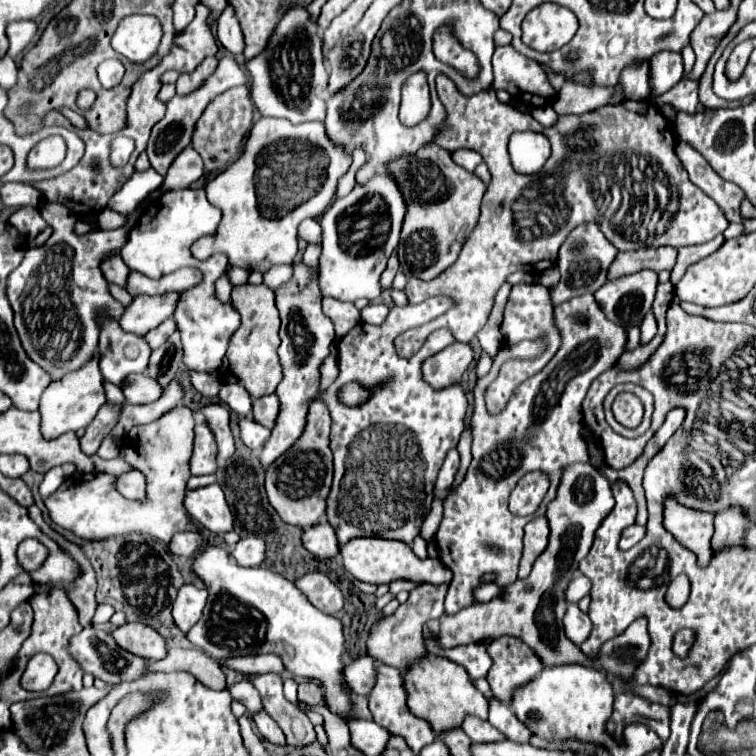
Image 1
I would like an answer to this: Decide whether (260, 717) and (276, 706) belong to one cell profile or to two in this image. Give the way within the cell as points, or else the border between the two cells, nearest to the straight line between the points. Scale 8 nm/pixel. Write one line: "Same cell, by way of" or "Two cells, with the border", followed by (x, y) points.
Two cells, with the border (263, 709), (269, 713), (269, 716), (277, 722), (279, 728), (283, 731), (286, 744)

